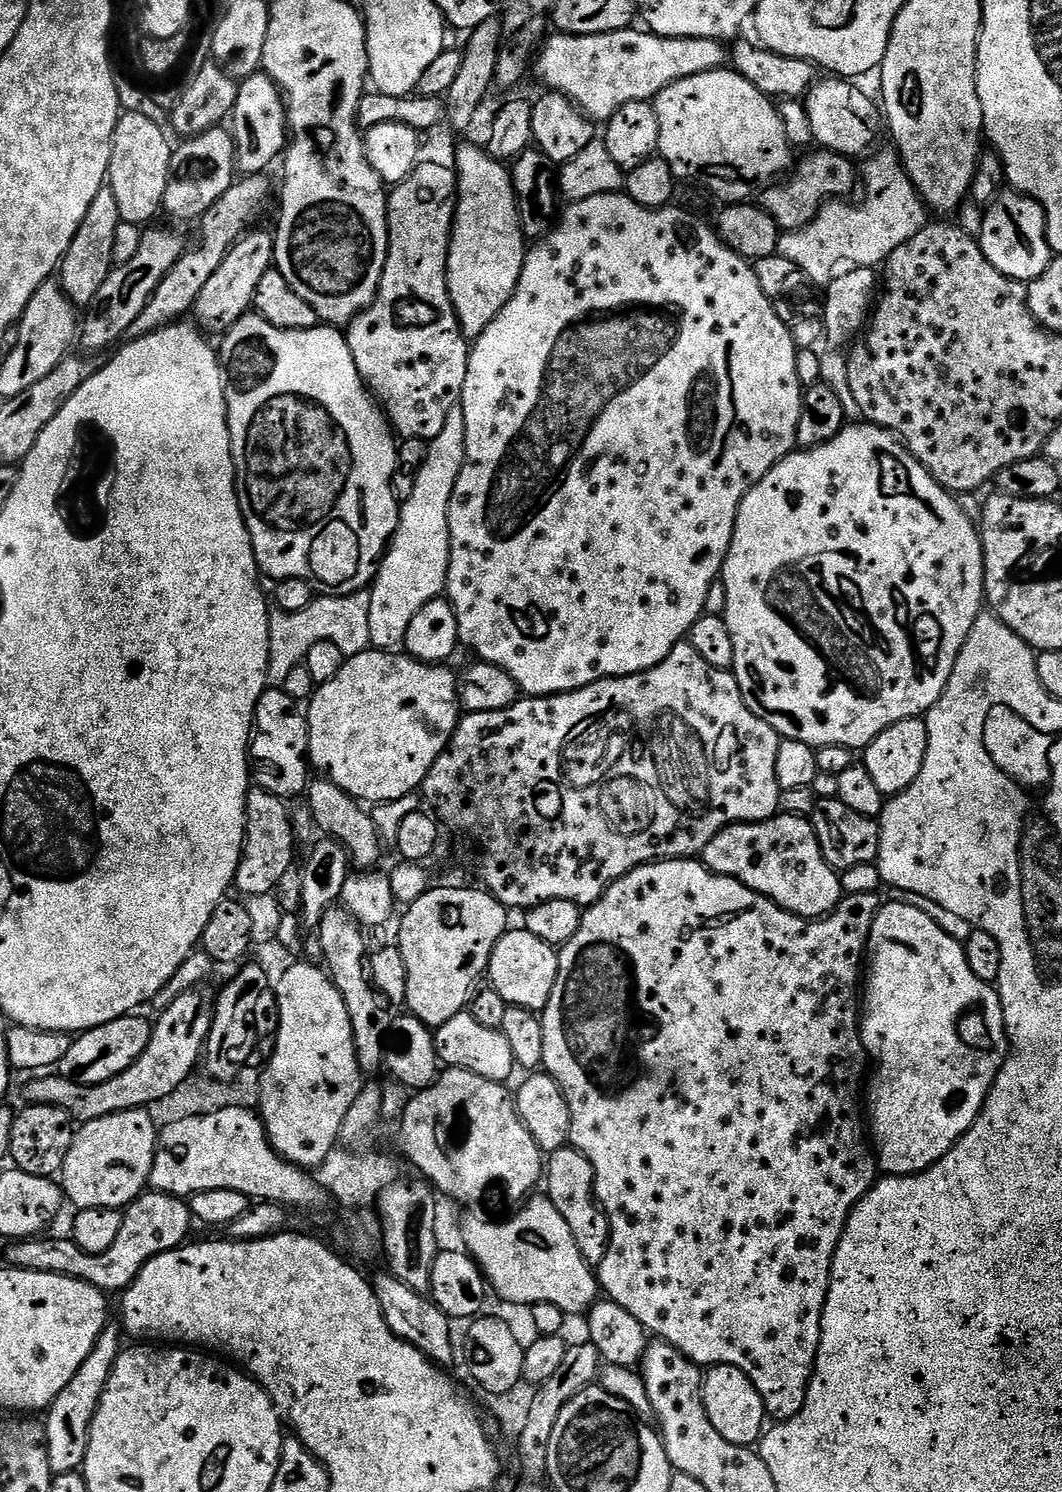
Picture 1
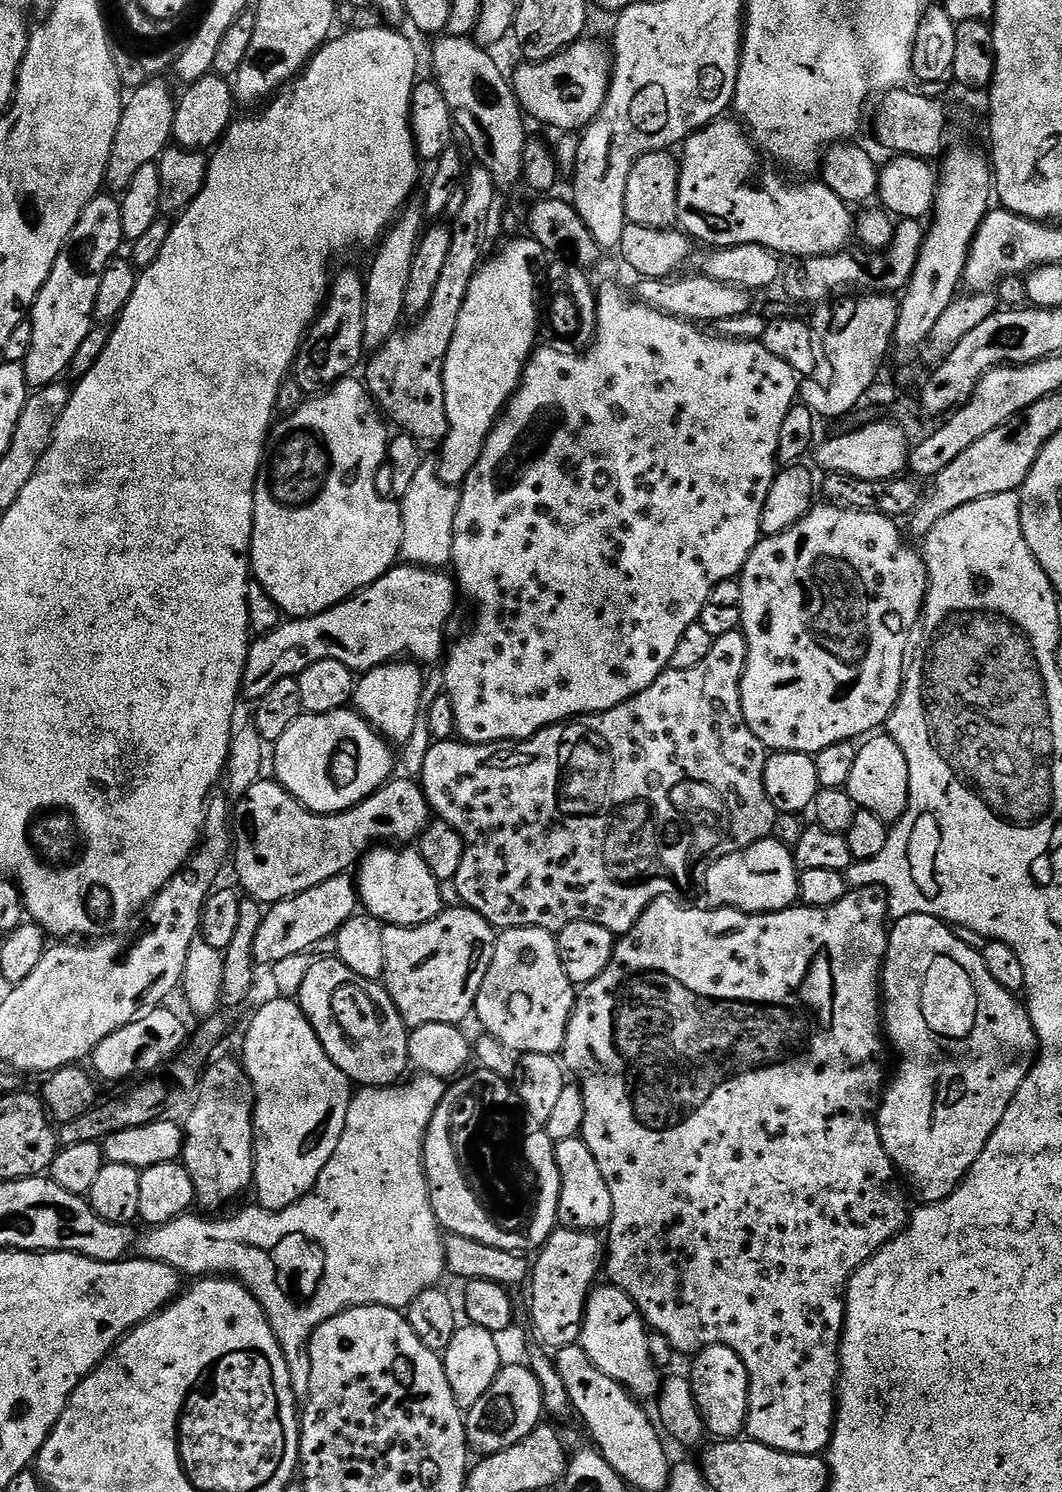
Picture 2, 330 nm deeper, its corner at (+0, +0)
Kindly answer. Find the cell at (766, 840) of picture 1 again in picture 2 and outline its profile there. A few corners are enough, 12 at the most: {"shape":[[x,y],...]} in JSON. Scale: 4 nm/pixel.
{"shape":[[777,838],[718,858],[707,907],[780,912],[800,894],[791,847]]}

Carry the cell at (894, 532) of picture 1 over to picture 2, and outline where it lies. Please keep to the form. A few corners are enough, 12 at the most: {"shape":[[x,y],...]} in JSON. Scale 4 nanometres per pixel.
{"shape":[[827,502],[738,579],[772,752],[887,725],[928,567]]}

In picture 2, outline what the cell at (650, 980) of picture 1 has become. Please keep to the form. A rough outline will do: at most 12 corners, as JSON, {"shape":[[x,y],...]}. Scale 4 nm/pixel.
{"shape":[[888,893],[663,896],[562,1060],[607,1279],[832,1441]]}

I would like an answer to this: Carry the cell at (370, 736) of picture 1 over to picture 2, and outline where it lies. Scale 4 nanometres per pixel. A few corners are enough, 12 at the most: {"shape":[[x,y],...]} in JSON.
{"shape":[[351,707],[305,714],[274,779],[344,812],[393,779],[393,745]]}

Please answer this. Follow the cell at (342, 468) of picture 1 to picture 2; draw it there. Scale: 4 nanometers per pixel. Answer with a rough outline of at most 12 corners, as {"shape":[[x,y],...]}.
{"shape":[[356,378],[305,399],[256,477],[250,572],[322,614],[401,559]]}

